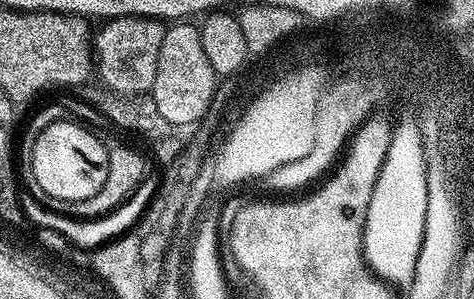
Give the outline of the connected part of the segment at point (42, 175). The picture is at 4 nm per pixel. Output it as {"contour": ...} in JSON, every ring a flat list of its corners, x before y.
{"contour":[[67,118,48,126,36,140,32,150,32,169,41,189,53,198,92,198,104,178,108,178,108,148,102,145,92,133]]}

